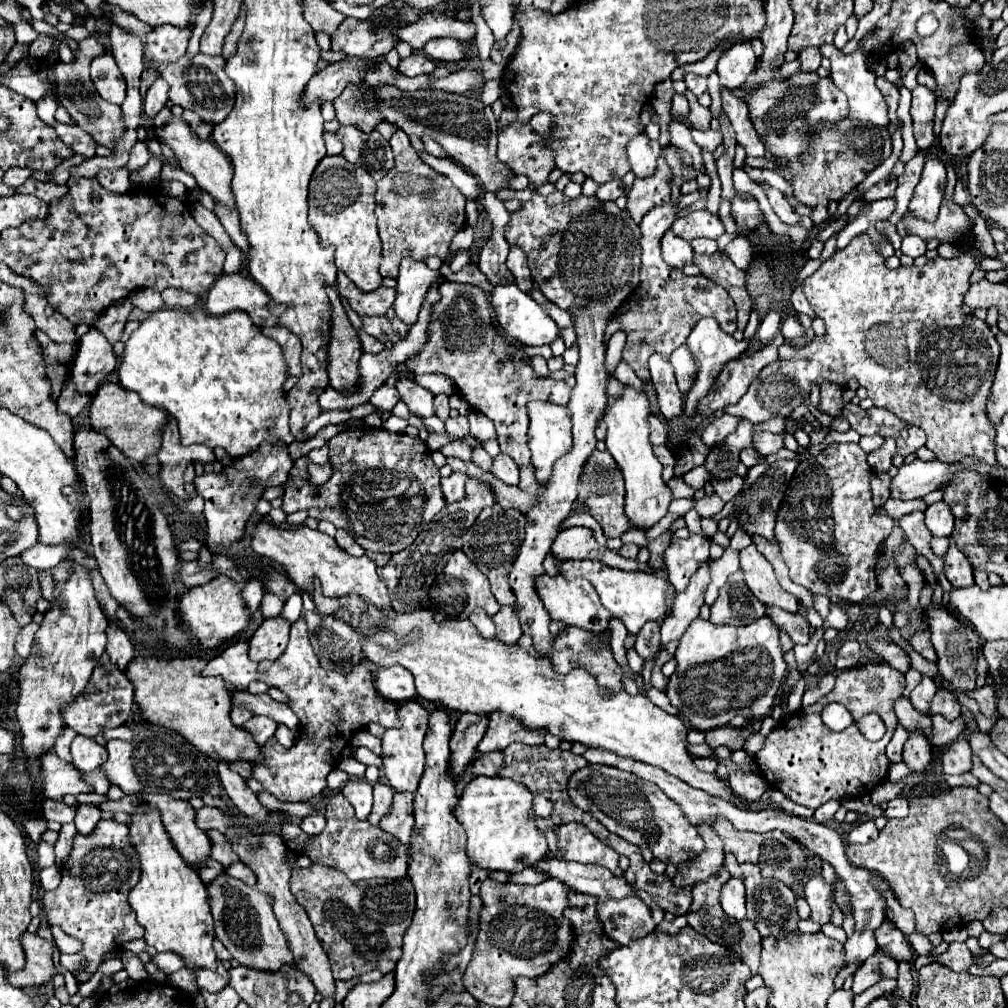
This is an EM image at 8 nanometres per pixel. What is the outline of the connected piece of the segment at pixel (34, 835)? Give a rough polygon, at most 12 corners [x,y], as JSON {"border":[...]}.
{"border":[[44,817],[26,820],[24,828],[35,843],[47,831]]}

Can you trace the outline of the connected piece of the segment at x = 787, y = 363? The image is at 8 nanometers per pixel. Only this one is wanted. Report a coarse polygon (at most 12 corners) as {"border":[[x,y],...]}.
{"border":[[855,236],[803,282],[825,336],[725,412],[855,378],[937,460],[995,464],[999,344],[973,256],[889,270]]}

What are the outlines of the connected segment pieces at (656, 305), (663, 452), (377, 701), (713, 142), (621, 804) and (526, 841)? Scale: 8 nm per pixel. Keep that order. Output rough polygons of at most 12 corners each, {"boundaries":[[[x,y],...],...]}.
{"boundaries":[[[689,194],[645,214],[641,284],[623,314],[623,360],[647,382],[713,316],[735,334],[727,290],[661,258],[661,238]],[[655,446],[655,456],[663,464],[663,480],[673,478],[673,452]],[[301,618],[257,680],[285,692],[299,740],[263,746],[253,778],[305,802],[351,736],[399,726],[359,664],[321,668]],[[691,128],[701,150],[713,150],[723,142],[721,130]],[[587,764],[571,800],[679,868],[705,850],[679,804],[631,772]],[[473,778],[455,816],[469,860],[515,874],[549,852],[533,794]]]}

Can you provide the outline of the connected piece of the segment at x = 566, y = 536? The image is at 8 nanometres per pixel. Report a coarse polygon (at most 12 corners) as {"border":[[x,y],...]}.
{"border":[[589,528],[561,530],[557,560],[599,560],[619,570],[659,572],[601,546]]}

